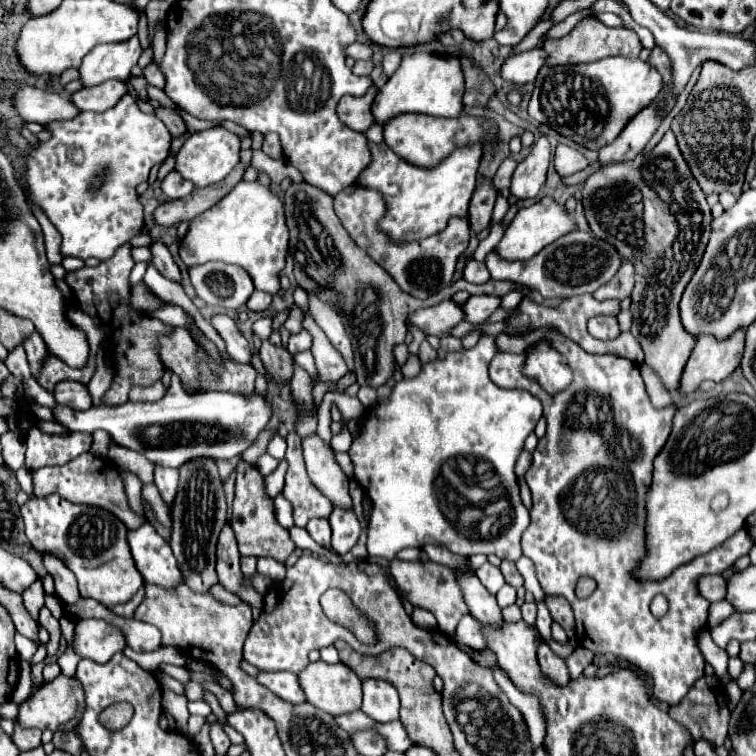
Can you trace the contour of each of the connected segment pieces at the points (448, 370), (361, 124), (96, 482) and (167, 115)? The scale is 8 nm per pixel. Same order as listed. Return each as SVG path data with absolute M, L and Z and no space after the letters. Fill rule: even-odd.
M480 337L478 345L470 351L460 353L448 353L446 359L436 359L432 363L422 365L422 371L412 379L402 379L392 387L392 393L386 401L378 403L372 409L372 415L378 419L380 427L362 427L360 433L352 439L352 447L348 451L352 463L354 463L354 477L362 485L362 489L372 499L372 515L368 521L368 555L370 557L384 557L388 561L396 559L398 551L406 547L424 547L428 543L442 545L450 549L452 553L470 557L474 553L484 555L498 555L500 559L516 561L522 555L520 549L520 535L530 523L528 509L522 505L520 499L520 487L514 473L514 465L518 455L522 453L524 439L534 431L538 419L542 417L542 405L536 397L532 397L528 391L518 389L500 389L494 385L488 377L488 363L496 355L494 337ZM450 457L482 457L484 461L492 463L496 475L500 477L500 483L506 487L508 497L512 501L514 509L514 523L500 533L500 537L494 537L492 541L472 541L456 533L452 523L444 517L444 513L438 507L434 483L440 477L442 465Z
M372 87L366 95L362 97L342 97L338 103L338 117L342 123L346 123L350 129L364 133L372 123L372 113L370 113L370 105L374 101L376 95L376 87Z
M82 453L80 457L72 459L66 465L44 467L44 469L38 469L38 471L32 471L32 481L34 481L34 493L36 493L36 497L48 497L52 493L58 493L60 497L64 497L66 501L72 501L72 503L86 503L86 505L108 509L120 521L124 521L124 525L128 529L138 529L144 523L144 519L138 517L128 507L122 477L118 475L116 465L112 461L108 461L108 459L94 457L92 453Z
M160 107L158 111L156 111L156 115L164 121L164 125L170 129L170 133L176 137L176 135L182 135L184 131L186 131L186 125L184 125L184 121L174 113L174 111L170 111L170 109L164 109L164 107Z

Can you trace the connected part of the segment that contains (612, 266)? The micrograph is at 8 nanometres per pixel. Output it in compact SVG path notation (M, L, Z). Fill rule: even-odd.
M570 231L568 235L560 237L558 241L544 247L534 259L530 261L504 261L496 253L486 255L486 267L492 279L514 281L526 287L538 289L542 297L574 297L584 293L594 293L598 287L608 283L622 265L622 255L604 239L596 239L592 233L586 231Z

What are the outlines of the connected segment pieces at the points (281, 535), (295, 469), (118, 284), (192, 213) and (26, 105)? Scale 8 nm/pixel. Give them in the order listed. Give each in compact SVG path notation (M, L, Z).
M238 461L236 465L236 491L234 491L234 503L232 503L232 519L230 525L236 533L240 555L254 555L254 557L272 557L276 561L286 561L292 551L294 543L290 539L288 529L284 529L274 515L274 501L266 493L264 475L258 471L258 467Z
M296 433L286 437L288 441L288 471L286 471L286 485L284 497L294 507L294 523L298 527L306 527L312 517L330 517L332 503L312 485L306 475L304 459L302 459L302 439Z
M130 243L120 245L116 249L114 257L108 261L102 261L96 267L82 267L78 271L66 273L66 283L72 289L74 301L80 309L92 315L96 325L104 329L108 335L106 343L110 349L110 361L112 361L112 385L104 393L102 403L108 405L122 405L128 401L128 393L132 385L152 385L164 375L164 363L160 361L160 345L156 345L156 337L164 337L164 333L170 333L174 327L168 323L162 323L160 319L148 317L144 311L136 311L130 303L130 271L134 267L134 261L130 257Z
M238 163L236 169L220 183L204 187L204 189L194 189L188 197L182 197L180 201L166 201L160 207L154 209L152 217L156 225L170 227L180 221L190 221L192 217L198 217L200 213L208 211L212 205L216 205L240 179L244 173L244 165Z
M24 87L14 97L16 109L24 121L34 121L40 125L48 125L52 121L60 119L72 119L80 113L72 101L68 101L68 95L48 93L36 87Z

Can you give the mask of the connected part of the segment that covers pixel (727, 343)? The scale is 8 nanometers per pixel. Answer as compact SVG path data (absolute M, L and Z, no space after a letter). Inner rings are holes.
M736 331L724 341L716 341L710 335L700 335L680 379L680 395L692 395L702 381L724 381L740 365L742 351L744 331Z

